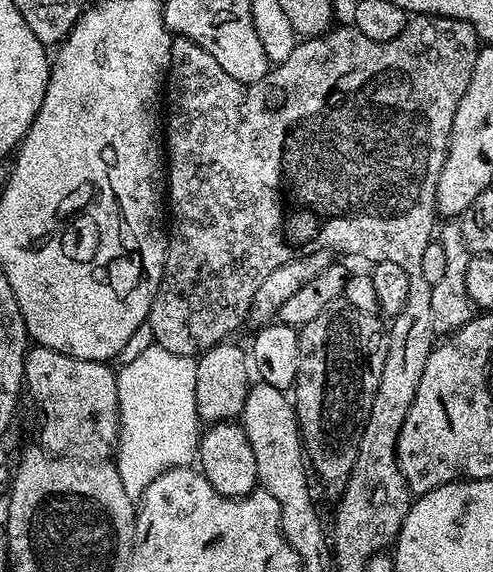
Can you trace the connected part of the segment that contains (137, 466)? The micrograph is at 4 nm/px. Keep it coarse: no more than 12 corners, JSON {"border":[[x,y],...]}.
{"border":[[156,343],[116,372],[116,467],[141,501],[193,465],[197,359]]}

